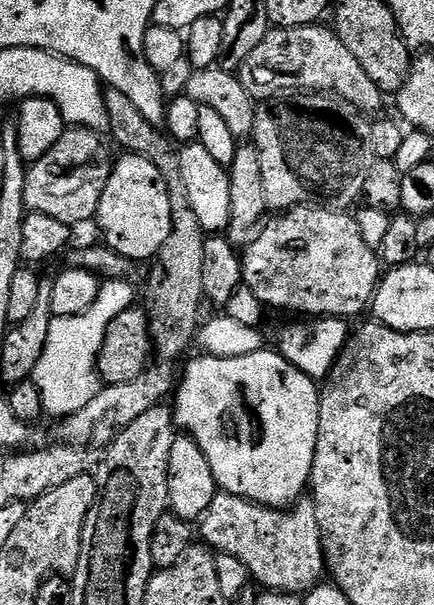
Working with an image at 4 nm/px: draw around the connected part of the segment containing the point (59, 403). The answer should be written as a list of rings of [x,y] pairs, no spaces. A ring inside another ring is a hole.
[[[108,279],[101,284],[98,299],[82,315],[53,317],[50,335],[46,335],[46,351],[38,359],[38,367],[32,372],[38,391],[42,391],[45,414],[50,418],[63,419],[82,411],[86,403],[100,394],[102,382],[96,369],[96,360],[106,331],[122,311],[133,308],[136,289],[128,279]]]

